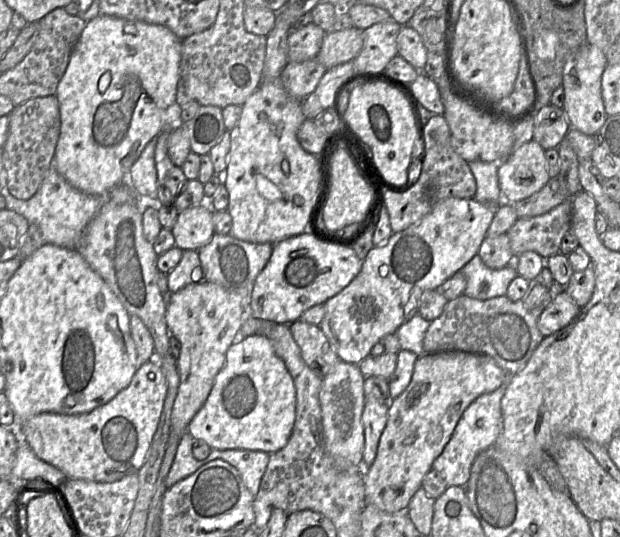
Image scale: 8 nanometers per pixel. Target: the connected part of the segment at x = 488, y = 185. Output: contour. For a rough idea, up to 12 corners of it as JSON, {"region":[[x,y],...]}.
{"region":[[502,161],[468,162],[476,181],[474,200],[500,205]]}

